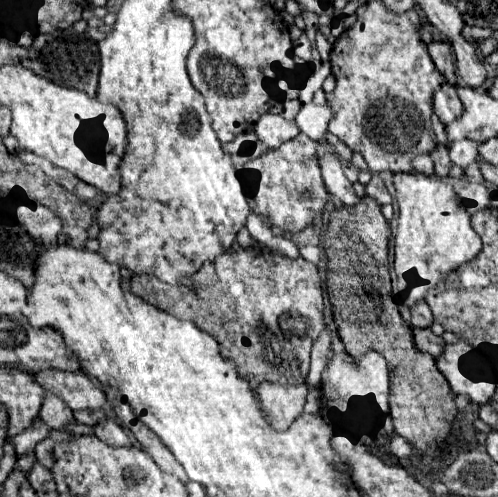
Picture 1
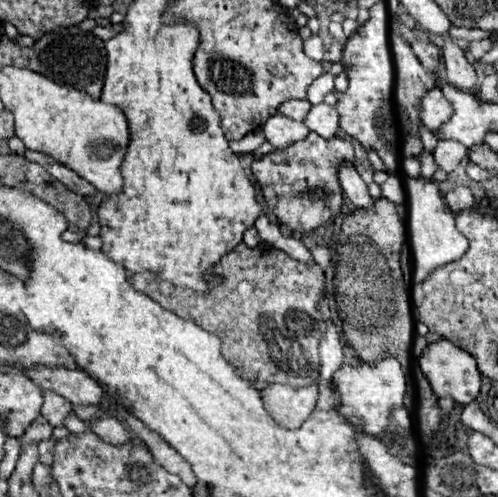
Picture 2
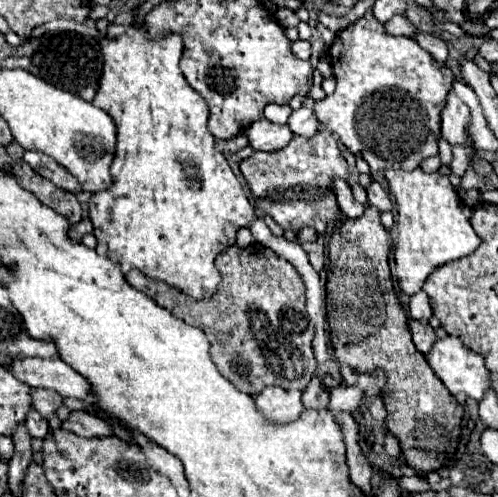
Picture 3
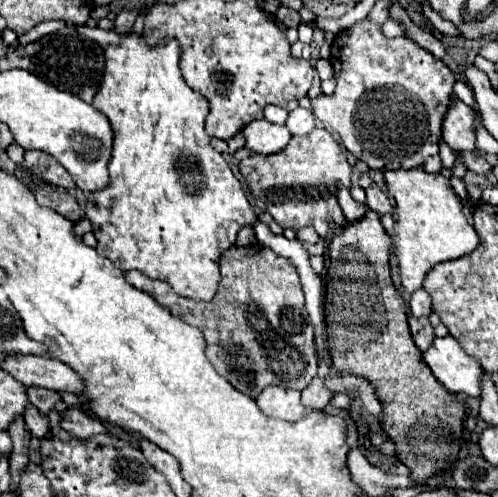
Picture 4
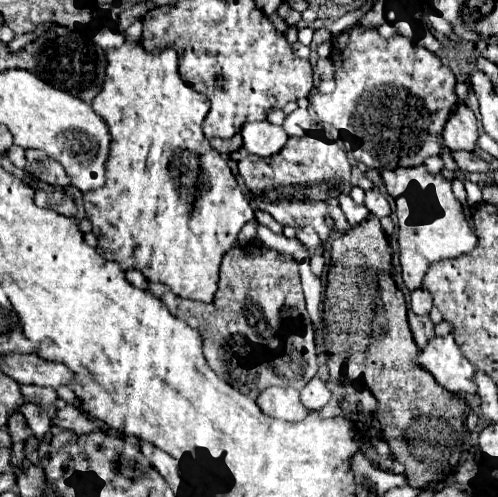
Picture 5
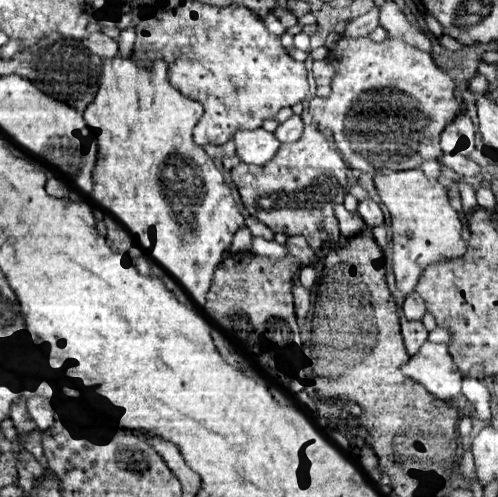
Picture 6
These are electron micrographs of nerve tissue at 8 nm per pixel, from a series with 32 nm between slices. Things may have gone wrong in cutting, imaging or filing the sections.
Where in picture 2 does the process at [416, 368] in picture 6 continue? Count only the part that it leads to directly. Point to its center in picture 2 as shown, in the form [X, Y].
[452, 372]

